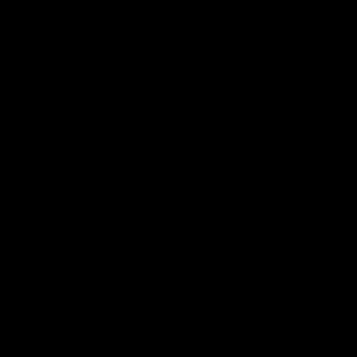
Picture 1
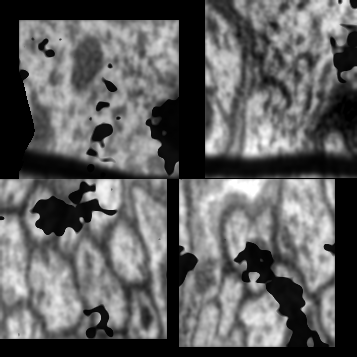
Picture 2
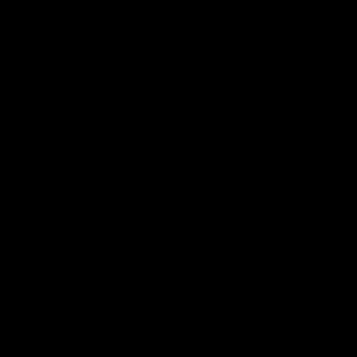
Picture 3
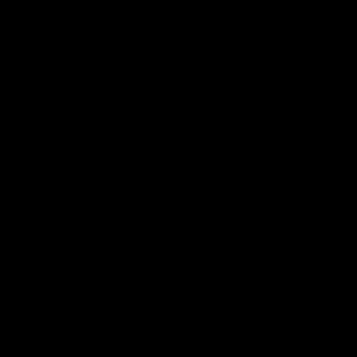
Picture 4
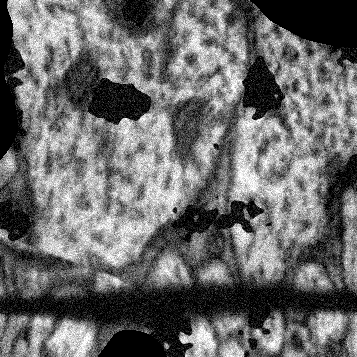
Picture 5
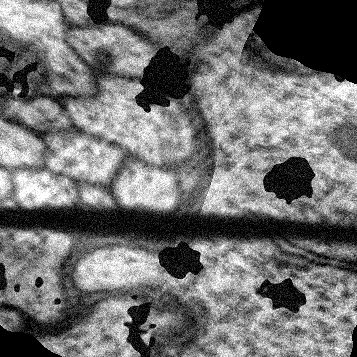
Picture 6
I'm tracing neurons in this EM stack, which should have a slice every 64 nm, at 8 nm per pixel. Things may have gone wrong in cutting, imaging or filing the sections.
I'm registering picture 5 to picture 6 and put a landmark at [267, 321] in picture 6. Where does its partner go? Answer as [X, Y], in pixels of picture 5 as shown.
[321, 108]

